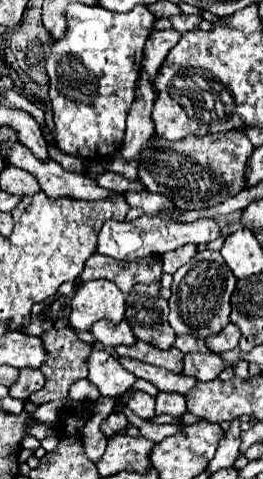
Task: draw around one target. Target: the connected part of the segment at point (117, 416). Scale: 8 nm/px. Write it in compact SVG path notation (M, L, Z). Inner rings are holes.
M114 411L114 413L110 413L110 415L102 421L100 429L102 429L102 433L104 433L106 437L112 437L112 435L120 433L126 425L128 425L126 417L124 417L120 411Z

